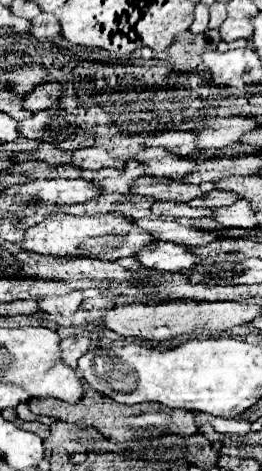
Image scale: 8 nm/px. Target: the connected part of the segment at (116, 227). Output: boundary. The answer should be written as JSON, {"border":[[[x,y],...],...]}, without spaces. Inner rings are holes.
{"border":[[[52,213],[42,223],[28,229],[24,241],[20,243],[26,251],[50,253],[50,255],[78,255],[78,257],[94,257],[94,259],[122,259],[134,257],[144,245],[152,243],[152,235],[140,229],[130,217],[124,213],[98,213],[98,215],[66,215]]]}

